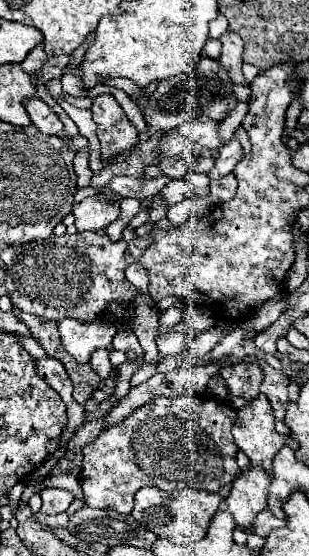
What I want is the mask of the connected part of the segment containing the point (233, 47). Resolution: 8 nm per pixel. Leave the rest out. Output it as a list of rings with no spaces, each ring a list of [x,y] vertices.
[[[226,32],[220,36],[220,42],[222,42],[222,56],[220,56],[222,66],[228,70],[230,80],[234,84],[242,84],[244,82],[244,76],[242,76],[242,38]]]

